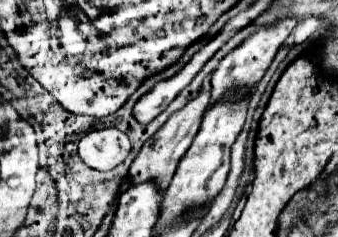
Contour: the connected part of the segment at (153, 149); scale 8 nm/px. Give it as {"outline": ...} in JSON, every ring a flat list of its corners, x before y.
{"outline":[[211,75,203,81,197,97,193,97,185,107,175,111,167,119,167,123,141,147,141,151,137,153,137,157,135,157,135,161,131,163,131,169,129,169,131,185,135,185,137,181,149,181,149,177,157,177,157,181,161,181,161,189,169,187,169,177,173,177,179,159,185,155,185,151,193,143,209,101,211,101]]}

